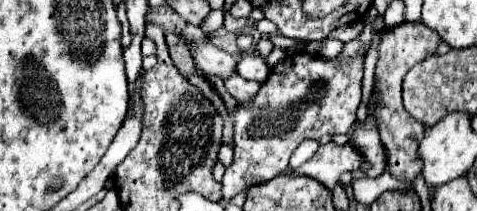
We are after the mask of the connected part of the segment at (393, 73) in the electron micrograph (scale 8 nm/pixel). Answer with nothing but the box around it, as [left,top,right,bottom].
[375,23,441,181]

